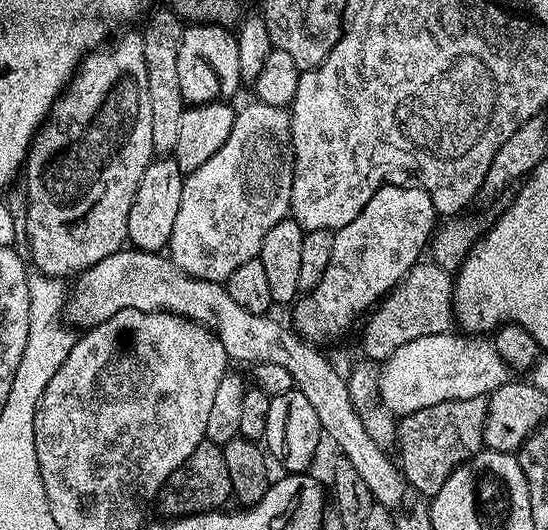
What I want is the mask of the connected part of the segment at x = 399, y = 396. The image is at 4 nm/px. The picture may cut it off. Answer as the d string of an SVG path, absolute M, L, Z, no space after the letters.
M450 330L443 334L427 334L407 342L384 360L379 368L379 400L394 417L409 416L415 410L435 406L438 402L488 397L499 386L509 383L511 373L499 358L492 339L469 334L456 336Z

